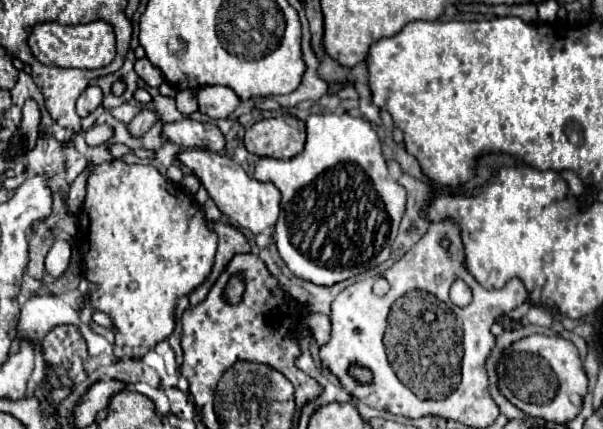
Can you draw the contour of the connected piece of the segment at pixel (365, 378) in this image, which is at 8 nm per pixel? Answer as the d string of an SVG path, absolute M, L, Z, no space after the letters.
M352 364L349 373L359 382L368 384L372 382L371 372L358 364Z

